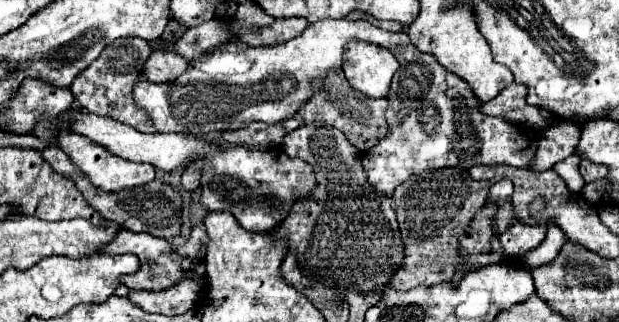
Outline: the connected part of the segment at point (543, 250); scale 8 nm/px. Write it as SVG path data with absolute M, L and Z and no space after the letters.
M548 227L546 239L534 251L524 255L524 267L532 271L544 263L550 263L560 253L564 243L566 243L566 235L558 227Z

